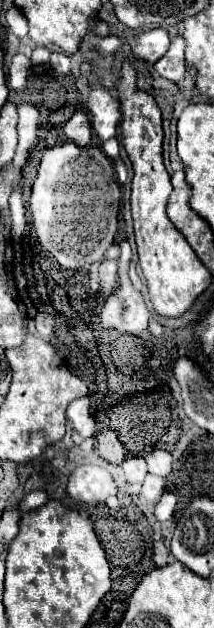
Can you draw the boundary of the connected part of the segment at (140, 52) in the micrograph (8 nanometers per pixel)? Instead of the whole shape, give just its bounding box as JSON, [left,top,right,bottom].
[130,29,170,63]

